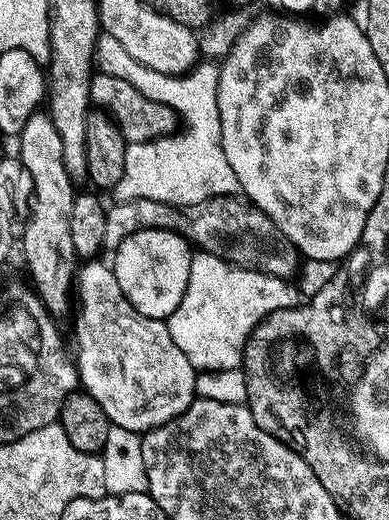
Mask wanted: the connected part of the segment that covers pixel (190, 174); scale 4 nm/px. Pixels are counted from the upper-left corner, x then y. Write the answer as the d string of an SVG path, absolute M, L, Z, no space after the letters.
M101 33L96 39L95 65L99 73L126 80L155 102L166 104L182 119L181 132L165 134L153 142L134 142L126 148L126 168L114 191L121 202L130 200L158 200L167 206L191 208L212 198L235 195L239 191L237 177L225 164L222 150L222 128L218 116L218 88L220 67L216 62L193 65L182 74L163 74L138 64L114 36Z

